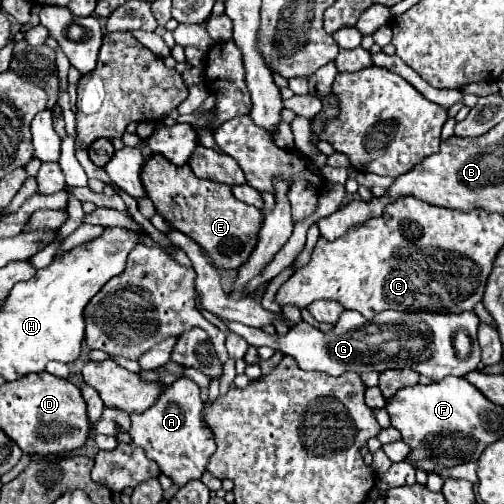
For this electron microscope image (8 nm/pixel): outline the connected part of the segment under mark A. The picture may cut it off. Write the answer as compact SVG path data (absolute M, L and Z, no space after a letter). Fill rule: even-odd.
M180 377L174 383L160 387L164 387L164 391L160 393L160 399L156 399L156 405L148 407L148 411L130 415L130 437L132 443L142 447L146 455L158 463L164 475L172 477L172 481L182 487L190 479L200 479L206 471L208 459L216 451L216 443L210 427L204 423L204 401L200 399L200 387L188 377Z

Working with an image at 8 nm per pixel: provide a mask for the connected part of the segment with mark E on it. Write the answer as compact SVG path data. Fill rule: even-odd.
M152 155L144 163L140 179L146 197L154 203L156 211L174 229L194 239L218 269L238 269L248 259L262 225L262 211L252 205L240 203L232 195L228 185L200 179L188 165L176 167L174 163L168 163L164 155Z

